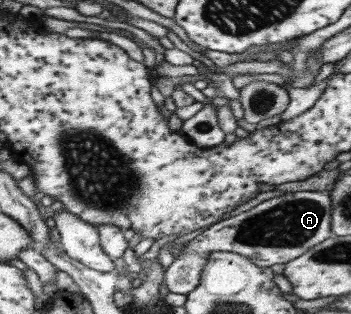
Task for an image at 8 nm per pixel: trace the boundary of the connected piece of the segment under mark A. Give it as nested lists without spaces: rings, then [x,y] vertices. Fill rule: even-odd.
[[[297,191],[263,200],[249,210],[219,220],[184,244],[184,249],[164,271],[169,293],[187,295],[199,283],[200,270],[211,251],[228,251],[248,257],[257,267],[287,263],[332,236],[331,204],[327,192]]]

